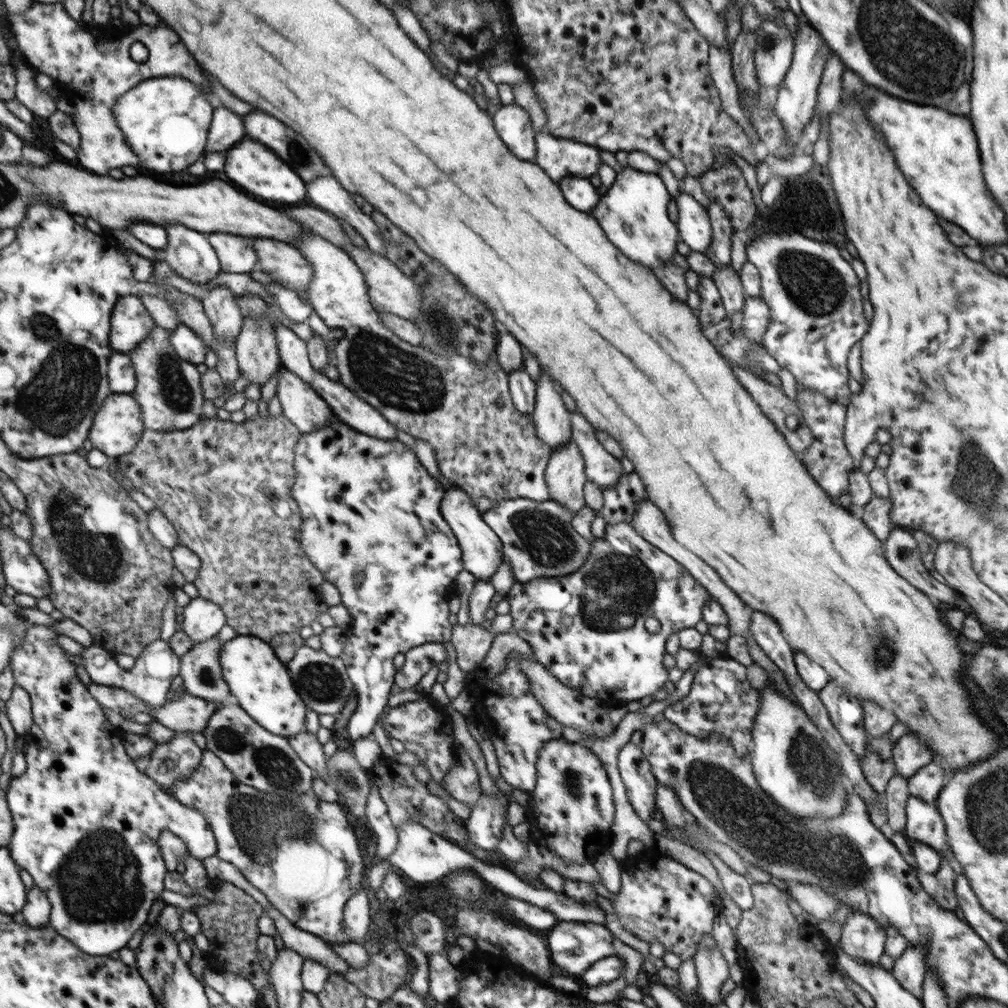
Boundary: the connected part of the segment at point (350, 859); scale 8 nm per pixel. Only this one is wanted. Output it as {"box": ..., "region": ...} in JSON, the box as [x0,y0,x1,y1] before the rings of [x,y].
{"box":[172,749,369,944],"region":[[[208,749],[203,751],[200,766],[191,776],[177,780],[172,790],[176,800],[188,808],[199,809],[207,817],[217,842],[215,855],[236,866],[288,921],[328,944],[352,943],[342,925],[344,906],[358,892],[369,890],[369,886],[358,839],[348,822],[347,810],[340,801],[324,802],[312,792],[292,799],[262,792],[240,781]]]}

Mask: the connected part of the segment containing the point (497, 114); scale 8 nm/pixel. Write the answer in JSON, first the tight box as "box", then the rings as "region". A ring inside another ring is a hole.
{"box":[491,104,535,163],"region":[[[516,104],[502,105],[491,114],[493,125],[504,144],[520,160],[534,163],[535,132],[529,111]]]}

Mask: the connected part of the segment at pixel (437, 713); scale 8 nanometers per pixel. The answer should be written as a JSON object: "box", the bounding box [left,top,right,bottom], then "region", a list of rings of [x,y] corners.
{"box":[383,693,459,784],"region":[[[420,693],[418,700],[388,708],[383,717],[383,727],[391,738],[396,738],[404,744],[406,751],[416,754],[419,764],[424,764],[434,781],[443,784],[447,772],[457,764],[457,756],[459,756],[452,719],[448,711],[437,706],[436,700],[433,703],[433,699],[429,699],[428,693]]]}

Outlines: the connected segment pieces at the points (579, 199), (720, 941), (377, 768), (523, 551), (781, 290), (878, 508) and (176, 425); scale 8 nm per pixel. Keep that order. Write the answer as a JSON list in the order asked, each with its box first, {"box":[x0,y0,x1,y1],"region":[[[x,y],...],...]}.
[{"box":[558,176,600,213],"region":[[[565,176],[559,178],[558,183],[564,199],[576,210],[590,213],[600,201],[598,188],[587,177]]]},{"box":[710,911,745,984],"region":[[[716,911],[715,923],[710,934],[714,942],[716,942],[716,946],[720,948],[724,960],[728,961],[730,978],[735,983],[741,984],[745,975],[742,973],[740,965],[738,965],[740,953],[738,952],[734,931],[727,924],[722,911]]]},{"box":[367,757,479,851],"region":[[[386,757],[373,764],[373,768],[367,771],[371,786],[378,787],[380,796],[386,803],[391,821],[397,830],[402,823],[414,821],[424,825],[435,835],[457,844],[466,851],[470,845],[478,848],[479,846],[475,846],[475,842],[472,842],[471,837],[468,836],[465,821],[448,809],[444,799],[430,793],[426,783],[417,781],[416,777],[412,774],[413,772],[414,768],[412,766],[402,765],[394,759]]]},{"box":[481,498,590,582],"region":[[[549,498],[544,502],[528,499],[501,500],[481,515],[484,523],[500,538],[502,560],[508,562],[518,582],[528,582],[538,577],[561,577],[576,572],[588,558],[590,544],[572,527],[574,513]]]},{"box":[745,232,869,406],"region":[[[760,232],[760,238],[756,238],[754,242],[748,242],[748,248],[745,248],[747,252],[747,260],[750,261],[758,270],[761,276],[761,298],[769,306],[771,321],[768,323],[766,332],[764,333],[761,346],[766,348],[768,354],[776,359],[776,362],[781,368],[786,368],[794,378],[796,378],[796,384],[798,391],[802,389],[810,389],[812,391],[824,394],[824,397],[830,401],[836,402],[840,405],[848,406],[851,398],[851,389],[849,386],[849,371],[846,366],[846,358],[848,358],[848,352],[850,348],[861,341],[862,337],[866,334],[869,327],[869,321],[864,315],[864,309],[862,309],[863,297],[860,295],[860,279],[852,268],[852,265],[846,261],[837,246],[832,244],[826,244],[826,242],[818,242],[811,238],[806,238],[798,232],[788,232],[788,234],[774,234],[772,232]]]},{"box":[860,496,896,542],"region":[[[874,496],[868,504],[862,508],[860,518],[865,526],[879,539],[885,542],[888,535],[896,526],[893,525],[891,519],[892,501],[889,497],[880,498]]]},{"box":[131,324,204,431],"region":[[[155,324],[154,330],[131,351],[136,384],[131,396],[139,402],[146,430],[184,431],[202,416],[204,396],[200,390],[200,374],[191,361],[184,360],[171,344],[171,331]]]}]

